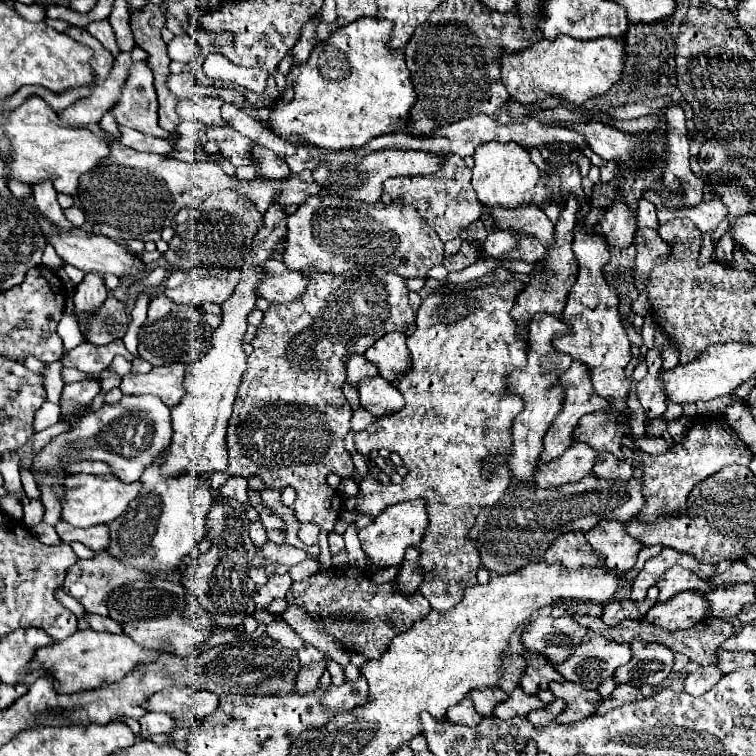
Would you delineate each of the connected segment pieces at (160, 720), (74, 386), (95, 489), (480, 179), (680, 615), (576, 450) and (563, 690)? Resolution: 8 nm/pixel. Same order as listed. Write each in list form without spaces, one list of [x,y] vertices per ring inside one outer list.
[[[147,713],[139,719],[139,723],[141,723],[141,733],[147,739],[155,733],[169,735],[175,729],[175,717],[167,713]]]
[[[93,377],[75,381],[75,383],[67,383],[63,389],[61,413],[73,413],[75,409],[91,403],[97,393],[99,393],[99,381]]]
[[[77,473],[67,481],[69,489],[63,499],[63,521],[71,523],[73,527],[93,527],[99,523],[111,523],[117,519],[131,499],[135,499],[141,491],[141,483],[123,483],[115,479],[115,475],[85,475]]]
[[[483,143],[475,149],[475,167],[473,167],[473,189],[477,199],[483,205],[499,205],[505,209],[531,203],[533,189],[541,177],[541,171],[531,163],[529,153],[519,147],[519,143]]]
[[[683,591],[675,595],[675,599],[669,599],[667,603],[655,603],[647,611],[645,621],[651,621],[669,631],[675,631],[675,629],[693,627],[705,615],[707,615],[705,595],[701,591]]]
[[[571,443],[567,451],[549,461],[541,463],[535,473],[535,481],[539,487],[557,487],[565,483],[575,483],[585,475],[593,473],[593,465],[597,459],[597,451],[587,443]]]
[[[571,681],[551,683],[549,689],[555,697],[561,697],[567,701],[567,709],[557,717],[559,723],[573,723],[573,721],[585,719],[587,715],[593,715],[597,711],[597,705],[603,701],[597,691],[589,691]]]

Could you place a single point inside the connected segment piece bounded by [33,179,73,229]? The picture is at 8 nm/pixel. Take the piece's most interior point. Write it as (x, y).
(45, 196)

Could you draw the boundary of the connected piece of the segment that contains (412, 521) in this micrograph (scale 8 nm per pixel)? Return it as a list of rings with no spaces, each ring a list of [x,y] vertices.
[[[417,499],[417,501],[405,501],[405,503],[387,507],[381,515],[375,517],[375,521],[369,527],[359,531],[359,541],[361,541],[365,555],[371,557],[375,565],[389,567],[389,565],[401,563],[407,547],[417,547],[425,531],[427,531],[427,503]]]

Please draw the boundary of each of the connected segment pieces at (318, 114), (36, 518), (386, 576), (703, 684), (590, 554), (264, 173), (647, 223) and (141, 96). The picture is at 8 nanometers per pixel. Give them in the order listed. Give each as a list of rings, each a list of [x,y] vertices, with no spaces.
[[[363,17],[315,45],[307,63],[293,65],[286,76],[284,94],[271,107],[269,129],[285,139],[301,137],[325,151],[343,151],[383,133],[405,131],[415,91],[403,51],[387,47],[391,31],[387,19]]]
[[[23,495],[21,505],[23,505],[23,520],[27,525],[35,526],[42,521],[44,508],[37,499],[31,499],[31,497]]]
[[[401,564],[391,566],[387,568],[385,571],[377,574],[371,574],[370,577],[375,581],[375,583],[387,583],[393,581],[401,568]]]
[[[707,665],[707,667],[699,667],[695,673],[687,675],[685,679],[685,691],[689,695],[703,695],[707,693],[719,679],[723,677],[723,671],[719,669],[719,665]]]
[[[579,531],[565,533],[559,539],[555,539],[555,543],[551,543],[543,559],[547,563],[561,561],[565,567],[571,569],[577,569],[581,565],[601,565],[601,559],[595,555],[595,551],[589,547],[589,543],[583,539],[583,533]]]
[[[261,151],[259,163],[255,163],[253,167],[257,171],[257,177],[261,179],[285,179],[291,173],[289,165],[269,151]]]
[[[639,199],[637,205],[637,229],[641,227],[651,227],[651,229],[659,229],[659,221],[657,221],[657,209],[651,201],[647,199]]]
[[[135,63],[131,67],[131,73],[129,73],[127,83],[123,87],[123,93],[121,93],[119,101],[111,109],[115,113],[117,123],[121,123],[125,127],[137,129],[137,131],[153,135],[153,137],[163,137],[163,139],[171,137],[157,123],[157,95],[155,95],[155,89],[153,89],[153,75],[151,75],[151,69],[147,67],[147,63]]]

